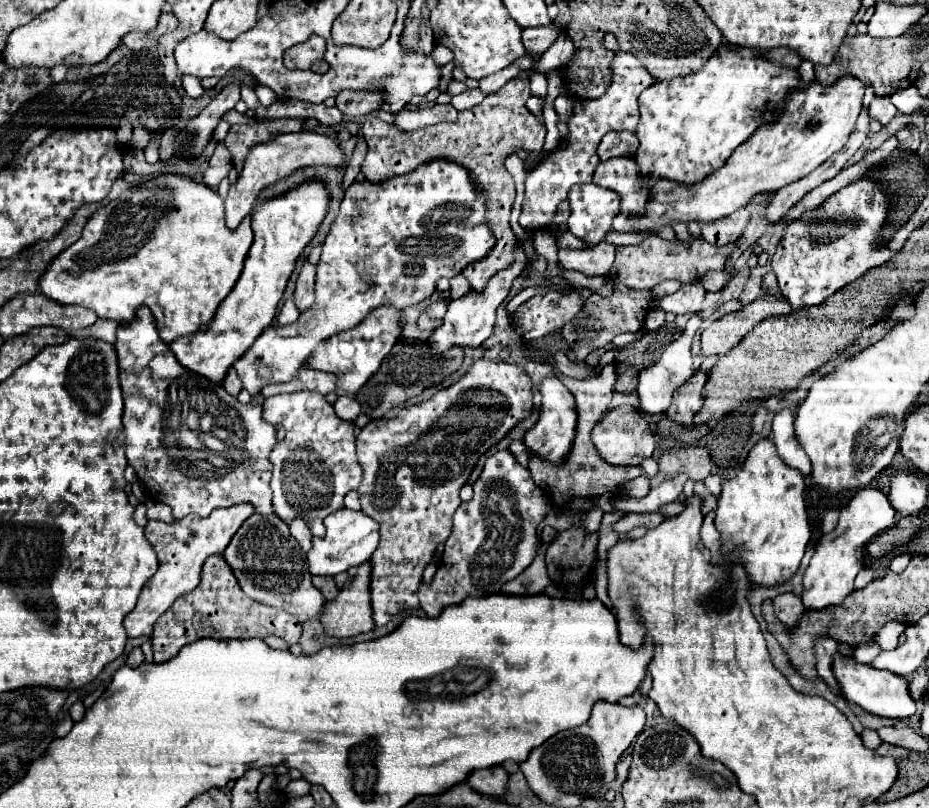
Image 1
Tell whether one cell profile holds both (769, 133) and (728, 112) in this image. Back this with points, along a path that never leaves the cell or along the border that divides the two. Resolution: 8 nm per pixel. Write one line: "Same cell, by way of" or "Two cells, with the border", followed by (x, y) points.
Two cells, with the border (730, 158), (735, 148), (738, 148), (745, 140), (748, 140), (749, 136), (759, 126), (773, 123), (777, 120), (787, 98)

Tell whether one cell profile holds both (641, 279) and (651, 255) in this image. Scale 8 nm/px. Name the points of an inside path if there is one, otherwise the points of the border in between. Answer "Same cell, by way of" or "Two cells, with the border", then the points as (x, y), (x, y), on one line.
Same cell, by way of (650, 276)

